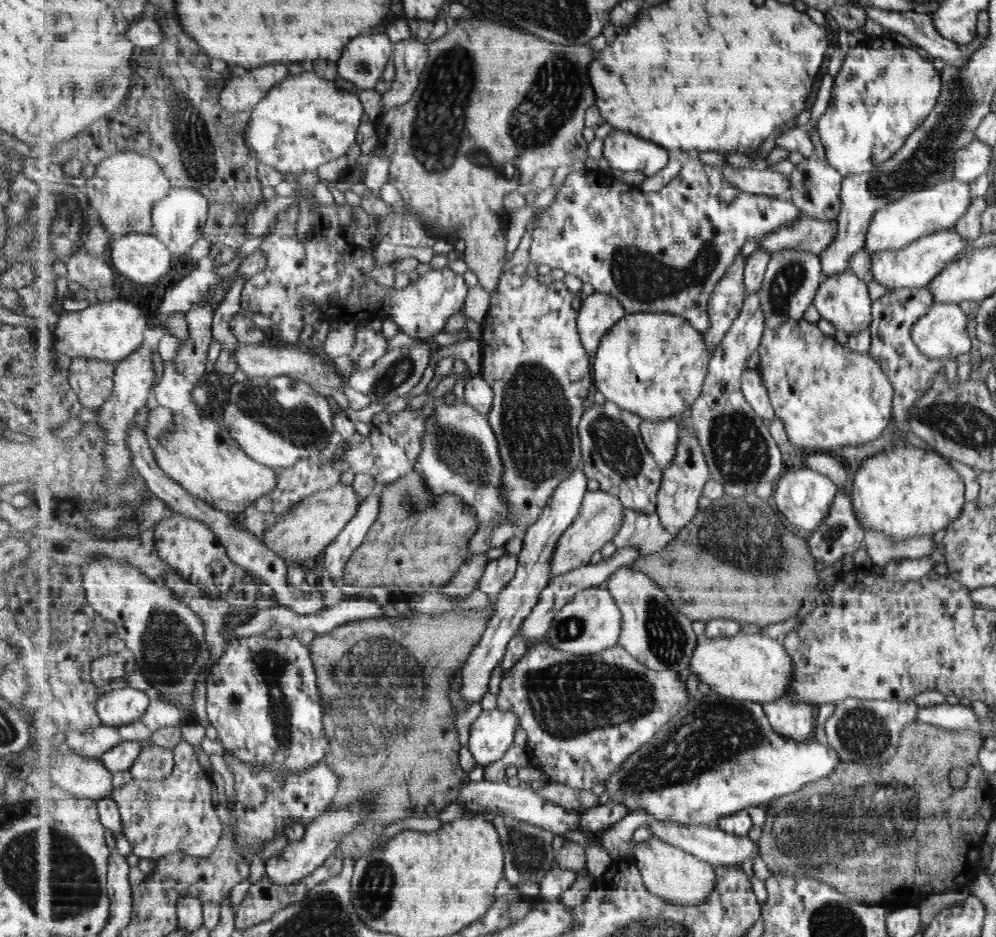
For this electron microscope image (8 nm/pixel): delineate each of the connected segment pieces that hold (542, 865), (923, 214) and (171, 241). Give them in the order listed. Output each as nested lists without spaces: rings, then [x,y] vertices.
[[[495,816],[493,824],[502,839],[503,849],[506,851],[506,874],[509,884],[521,885],[533,882],[538,885],[548,876],[554,868],[551,863],[556,861],[557,852],[553,852],[553,832],[547,832],[539,826],[527,822],[519,822],[515,818]]]
[[[953,178],[940,180],[921,190],[911,191],[875,212],[869,224],[864,246],[872,253],[897,250],[911,244],[911,241],[919,237],[937,233],[939,230],[951,229],[967,212],[971,196],[968,183]]]
[[[171,188],[171,192],[161,201],[156,203],[153,210],[155,235],[172,252],[174,259],[181,254],[188,254],[191,246],[203,237],[204,228],[207,224],[209,202],[207,198],[195,190],[195,188]]]

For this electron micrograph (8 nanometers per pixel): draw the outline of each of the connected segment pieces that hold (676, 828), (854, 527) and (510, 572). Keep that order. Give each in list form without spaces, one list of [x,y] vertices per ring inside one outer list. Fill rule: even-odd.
[[[653,817],[650,818],[647,824],[653,833],[653,837],[678,847],[684,852],[693,854],[696,858],[703,859],[705,862],[711,863],[713,867],[737,869],[742,867],[747,860],[755,862],[761,856],[760,846],[755,844],[751,838],[725,833],[723,830],[718,829],[717,826],[692,825],[687,827],[670,821],[657,821]]]
[[[838,488],[829,516],[823,520],[823,524],[819,524],[819,528],[813,532],[808,541],[814,558],[825,566],[835,564],[837,560],[847,561],[853,552],[857,552],[861,546],[864,546],[865,530],[859,525],[852,499],[843,488]]]
[[[503,554],[488,562],[483,578],[480,580],[480,590],[487,595],[496,597],[507,588],[518,572],[518,555]]]

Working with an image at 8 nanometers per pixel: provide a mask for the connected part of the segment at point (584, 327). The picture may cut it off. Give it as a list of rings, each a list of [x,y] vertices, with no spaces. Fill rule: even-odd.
[[[593,292],[583,299],[578,311],[578,330],[595,365],[602,339],[627,315],[622,302],[607,293]]]

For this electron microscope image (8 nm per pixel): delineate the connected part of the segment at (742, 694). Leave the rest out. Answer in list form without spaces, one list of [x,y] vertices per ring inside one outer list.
[[[739,633],[732,637],[699,636],[690,670],[697,674],[700,684],[709,684],[711,690],[727,698],[770,703],[784,699],[795,681],[795,662],[787,654],[781,639],[762,633]]]

